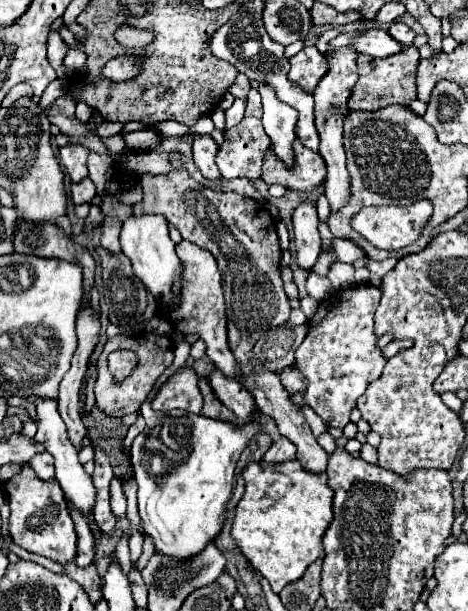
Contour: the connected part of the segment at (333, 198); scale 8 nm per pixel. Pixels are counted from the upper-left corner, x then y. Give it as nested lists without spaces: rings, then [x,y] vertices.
[[[340,48],[332,58],[328,58],[330,70],[328,74],[320,80],[320,84],[314,90],[314,116],[316,116],[316,130],[320,136],[320,146],[318,152],[326,160],[328,168],[328,178],[324,182],[326,188],[326,198],[330,202],[332,210],[340,210],[342,206],[348,204],[348,170],[346,170],[346,156],[344,156],[344,146],[342,146],[342,118],[346,114],[346,102],[352,94],[352,88],[358,80],[356,74],[356,54],[351,48]]]

